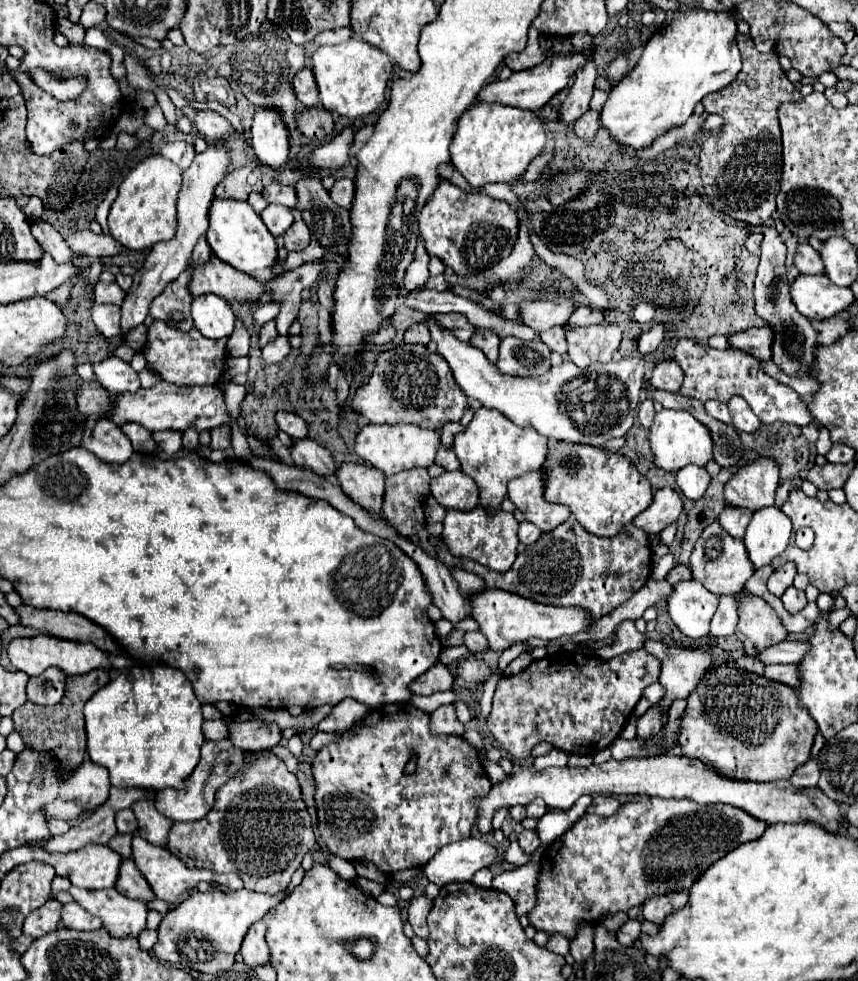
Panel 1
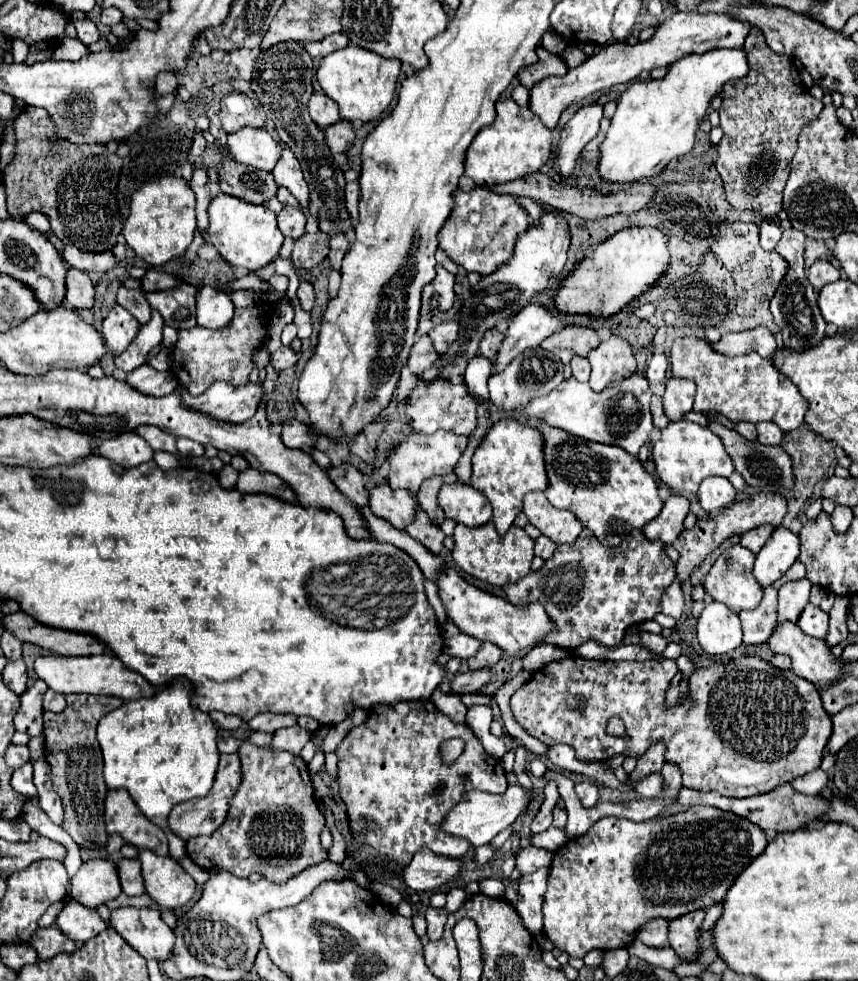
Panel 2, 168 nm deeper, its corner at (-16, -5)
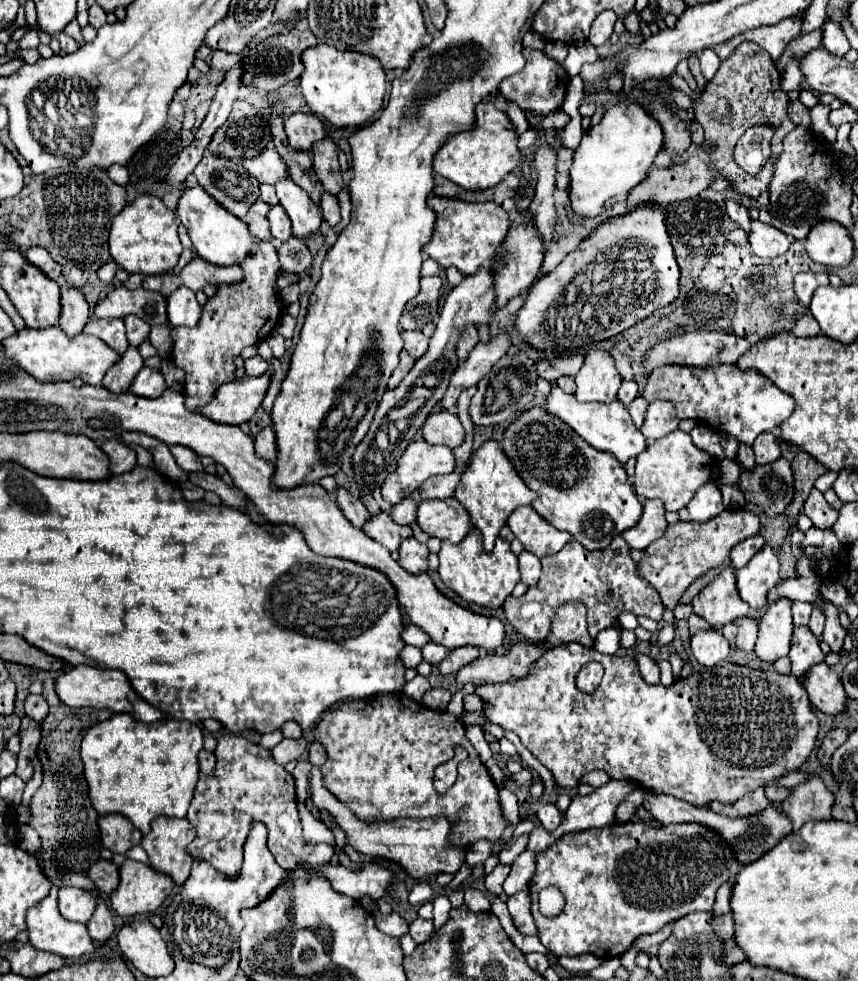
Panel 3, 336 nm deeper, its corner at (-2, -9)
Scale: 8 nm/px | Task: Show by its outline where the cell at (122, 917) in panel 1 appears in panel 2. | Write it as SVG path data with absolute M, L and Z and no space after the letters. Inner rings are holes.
M120 907L110 913L110 927L144 959L164 961L174 947L174 931L160 919L158 909Z

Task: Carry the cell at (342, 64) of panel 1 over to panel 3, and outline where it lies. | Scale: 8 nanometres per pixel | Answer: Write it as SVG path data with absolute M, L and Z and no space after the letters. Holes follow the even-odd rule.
M316 45L302 53L302 63L302 95L310 111L326 119L334 127L362 125L382 109L386 93L386 73L378 59L370 59L354 51L338 51L330 45Z

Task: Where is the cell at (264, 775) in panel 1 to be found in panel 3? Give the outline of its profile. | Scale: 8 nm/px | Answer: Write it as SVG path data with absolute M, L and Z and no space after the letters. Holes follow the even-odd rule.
M222 735L216 747L216 769L212 775L200 773L188 819L196 829L196 839L188 845L194 859L210 861L218 871L236 875L242 867L242 847L250 833L250 823L262 821L268 827L268 849L282 869L296 869L300 863L324 865L334 855L328 843L310 845L302 837L302 825L296 809L294 777L274 763L268 749L240 735Z

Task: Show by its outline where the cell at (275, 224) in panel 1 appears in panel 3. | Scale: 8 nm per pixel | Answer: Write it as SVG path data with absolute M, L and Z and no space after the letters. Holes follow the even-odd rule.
M274 205L274 207L270 209L270 213L268 213L268 219L270 219L270 231L272 231L274 239L278 239L278 241L290 239L292 227L290 227L290 219L288 219L284 207Z

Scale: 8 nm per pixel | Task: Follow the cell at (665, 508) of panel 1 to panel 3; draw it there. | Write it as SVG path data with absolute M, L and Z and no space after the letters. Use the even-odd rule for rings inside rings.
M658 499L644 501L644 511L640 521L622 533L624 541L632 549L646 549L650 543L660 539L666 531L666 519L664 519L664 507L658 503Z

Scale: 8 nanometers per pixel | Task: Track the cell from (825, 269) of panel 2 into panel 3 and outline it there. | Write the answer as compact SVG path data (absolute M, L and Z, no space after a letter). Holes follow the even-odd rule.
M798 273L794 279L794 291L798 301L808 307L814 291L820 285L828 285L828 275L826 273Z

